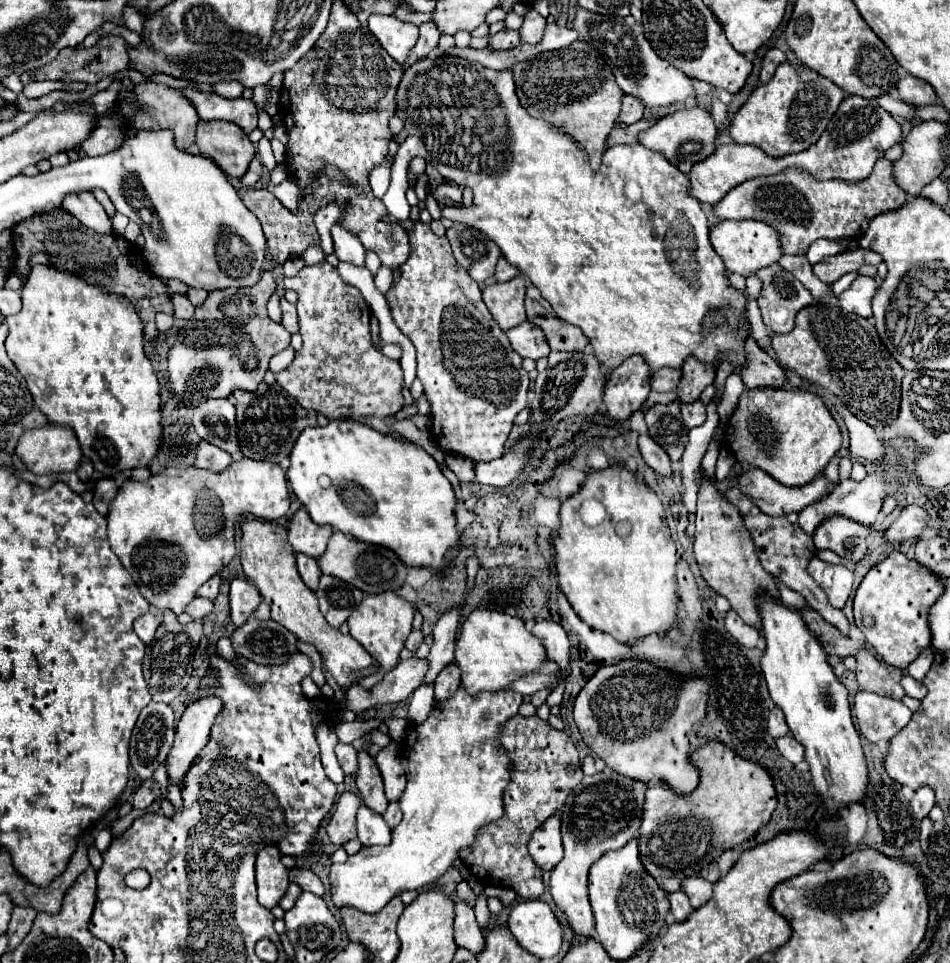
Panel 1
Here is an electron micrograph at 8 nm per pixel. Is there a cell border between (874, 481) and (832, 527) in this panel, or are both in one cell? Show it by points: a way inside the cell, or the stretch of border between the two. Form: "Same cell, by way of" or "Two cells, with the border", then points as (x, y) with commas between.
Two cells, with the border (814, 532), (817, 526), (820, 526), (821, 522), (825, 521), (825, 518), (832, 517), (833, 514), (842, 514), (862, 524)

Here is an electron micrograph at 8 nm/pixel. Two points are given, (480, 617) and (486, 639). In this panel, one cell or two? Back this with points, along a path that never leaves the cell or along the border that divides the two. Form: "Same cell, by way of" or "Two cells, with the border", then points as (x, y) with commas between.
Same cell, by way of (491, 641)

